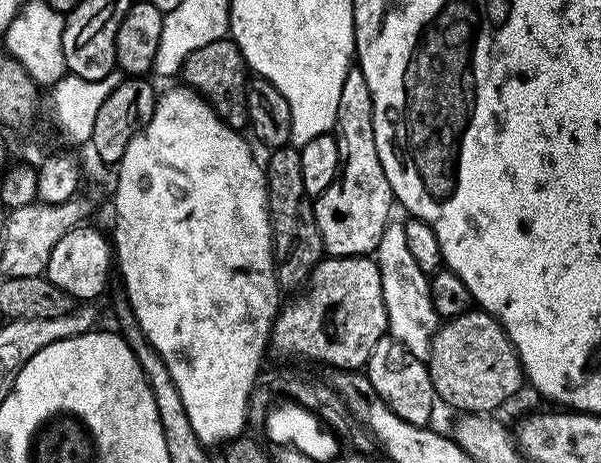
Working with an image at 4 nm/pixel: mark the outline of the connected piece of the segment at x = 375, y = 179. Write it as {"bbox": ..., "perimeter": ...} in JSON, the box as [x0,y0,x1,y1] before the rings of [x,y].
{"bbox":[314,67,394,257],"perimeter":[[[353,67],[346,75],[346,83],[342,83],[334,136],[338,143],[340,173],[334,183],[326,187],[323,195],[314,201],[324,252],[333,257],[372,255],[393,216],[394,198],[386,171],[382,171],[382,163],[378,159],[378,147],[374,143],[370,87],[366,87],[366,75],[362,75],[358,67]]]}

